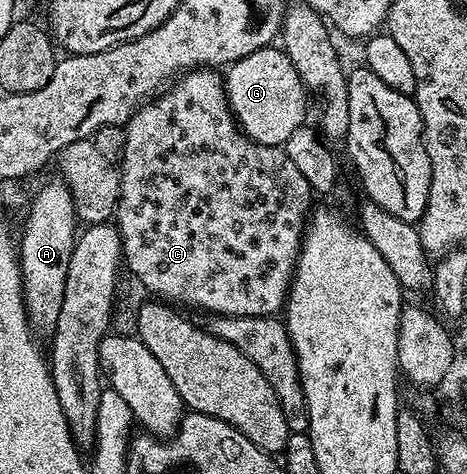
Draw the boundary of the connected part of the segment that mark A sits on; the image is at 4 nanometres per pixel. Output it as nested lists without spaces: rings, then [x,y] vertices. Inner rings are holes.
[[[61,177],[54,178],[32,196],[27,223],[23,226],[23,239],[20,237],[17,242],[27,323],[39,336],[50,336],[57,328],[61,300],[65,300],[65,276],[69,276],[69,260],[77,237],[73,196]]]

